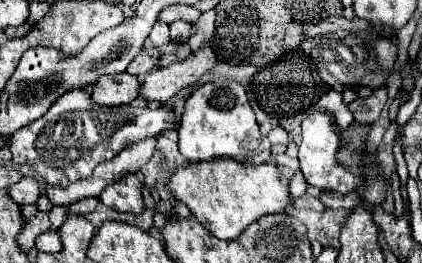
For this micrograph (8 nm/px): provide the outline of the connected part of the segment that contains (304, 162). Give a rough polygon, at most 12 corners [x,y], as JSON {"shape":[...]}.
{"shape":[[323,112],[303,120],[299,162],[319,190],[353,192],[363,180],[335,162],[339,136]]}

